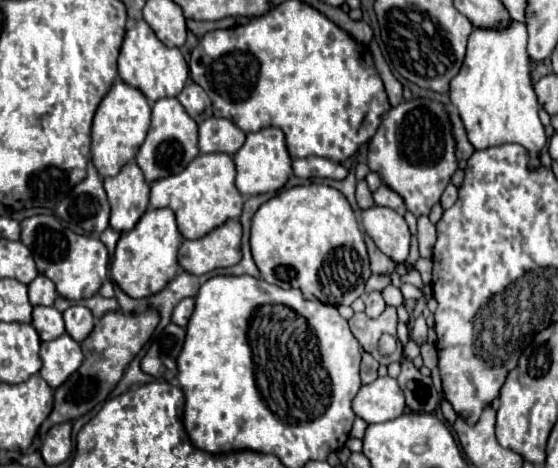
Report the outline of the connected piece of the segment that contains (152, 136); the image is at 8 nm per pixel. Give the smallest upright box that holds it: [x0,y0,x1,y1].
[135,97,199,183]

